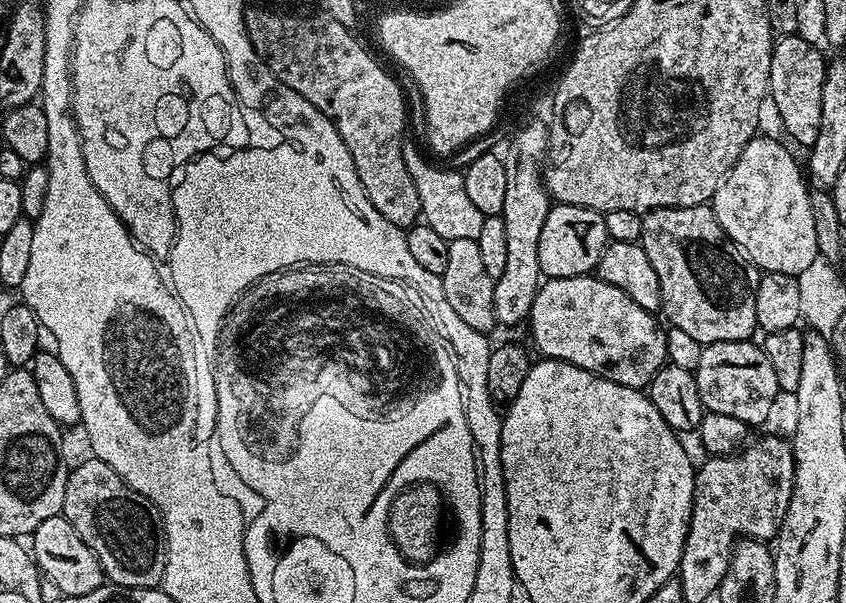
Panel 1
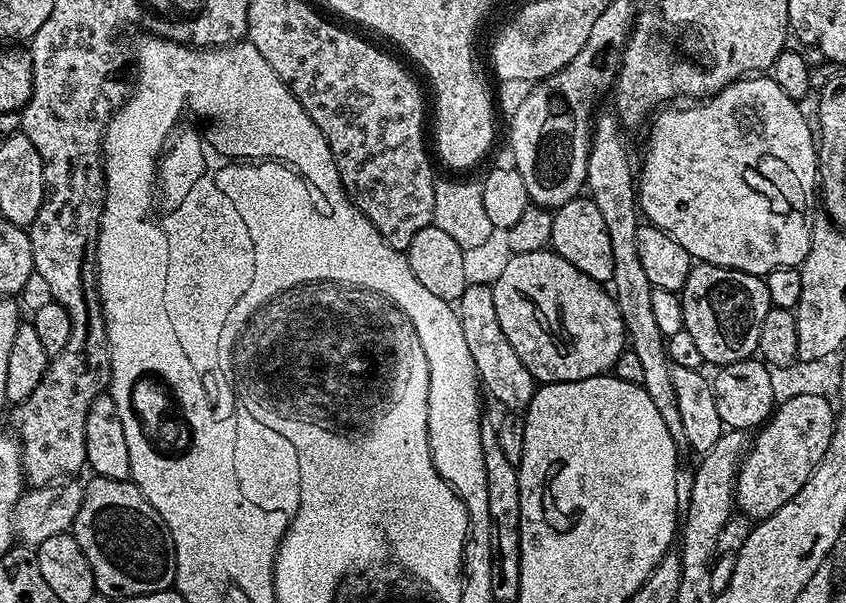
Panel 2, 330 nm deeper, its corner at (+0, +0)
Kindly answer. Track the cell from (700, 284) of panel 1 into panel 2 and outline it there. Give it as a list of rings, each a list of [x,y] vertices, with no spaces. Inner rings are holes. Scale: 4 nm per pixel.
[[[693,263],[690,278],[680,291],[684,331],[694,338],[709,365],[723,366],[747,360],[756,352],[762,321],[772,307],[763,279],[713,264]]]

